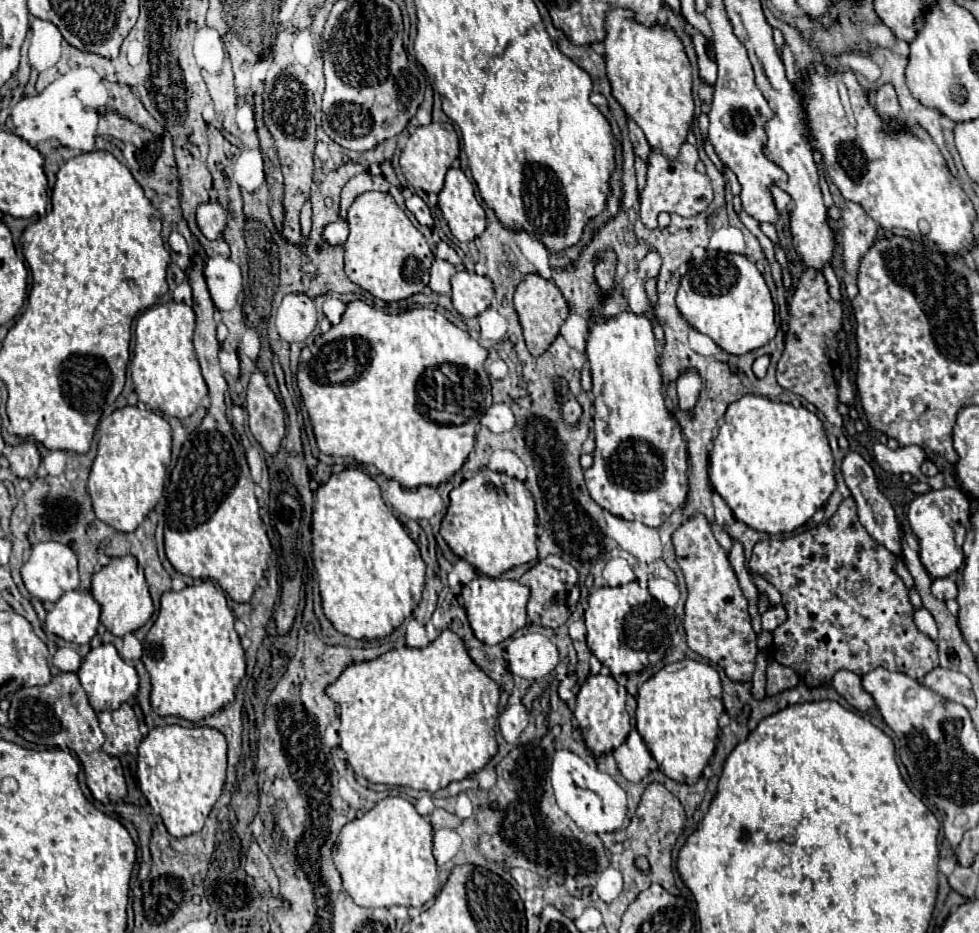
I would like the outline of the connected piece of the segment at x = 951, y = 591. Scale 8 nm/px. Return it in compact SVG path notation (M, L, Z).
M943 577L943 579L935 579L931 585L931 593L939 599L939 601L949 601L957 597L957 585L953 583L953 579Z

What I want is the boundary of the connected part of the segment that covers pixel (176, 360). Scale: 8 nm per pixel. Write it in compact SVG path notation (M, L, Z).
M177 301L153 305L143 311L135 327L135 355L131 361L133 387L149 409L161 411L169 417L185 419L207 395L207 385L203 381L199 361L193 349L195 331L195 311Z

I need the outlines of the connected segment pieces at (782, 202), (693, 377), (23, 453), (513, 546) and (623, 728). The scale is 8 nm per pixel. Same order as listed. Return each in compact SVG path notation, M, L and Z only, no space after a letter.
M771 185L771 187L769 187L769 191L771 191L771 195L773 195L773 201L775 201L775 207L777 207L777 211L783 211L783 209L787 209L787 205L789 205L791 197L789 197L785 191L781 191L779 187L775 187L775 185Z
M687 371L677 379L677 395L679 395L679 407L691 409L697 403L701 391L701 379L697 371Z
M21 443L15 445L11 455L9 455L9 463L11 463L11 473L21 477L21 479L33 479L37 475L41 457L37 451L35 443Z
M485 467L475 477L463 481L457 489L453 489L449 497L451 497L451 505L441 521L440 534L457 557L469 561L477 571L481 571L483 575L489 575L489 577L499 577L505 571L509 571L511 567L537 559L535 501L523 481L509 477L507 473L497 473L497 471L491 471Z
M589 675L587 681L581 685L575 699L573 715L579 723L589 755L601 757L609 751L615 751L627 739L631 731L631 717L625 709L625 697L627 697L625 687L617 685L617 681L611 675Z

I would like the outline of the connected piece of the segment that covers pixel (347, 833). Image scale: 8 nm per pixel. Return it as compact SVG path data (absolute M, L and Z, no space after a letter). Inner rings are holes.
M385 797L379 801L371 811L365 815L349 821L333 847L333 861L341 873L343 889L353 897L353 901L361 907L391 907L391 905L405 905L405 907L423 907L431 901L439 889L437 881L437 865L431 853L433 835L431 825L425 821L413 803L403 797Z

